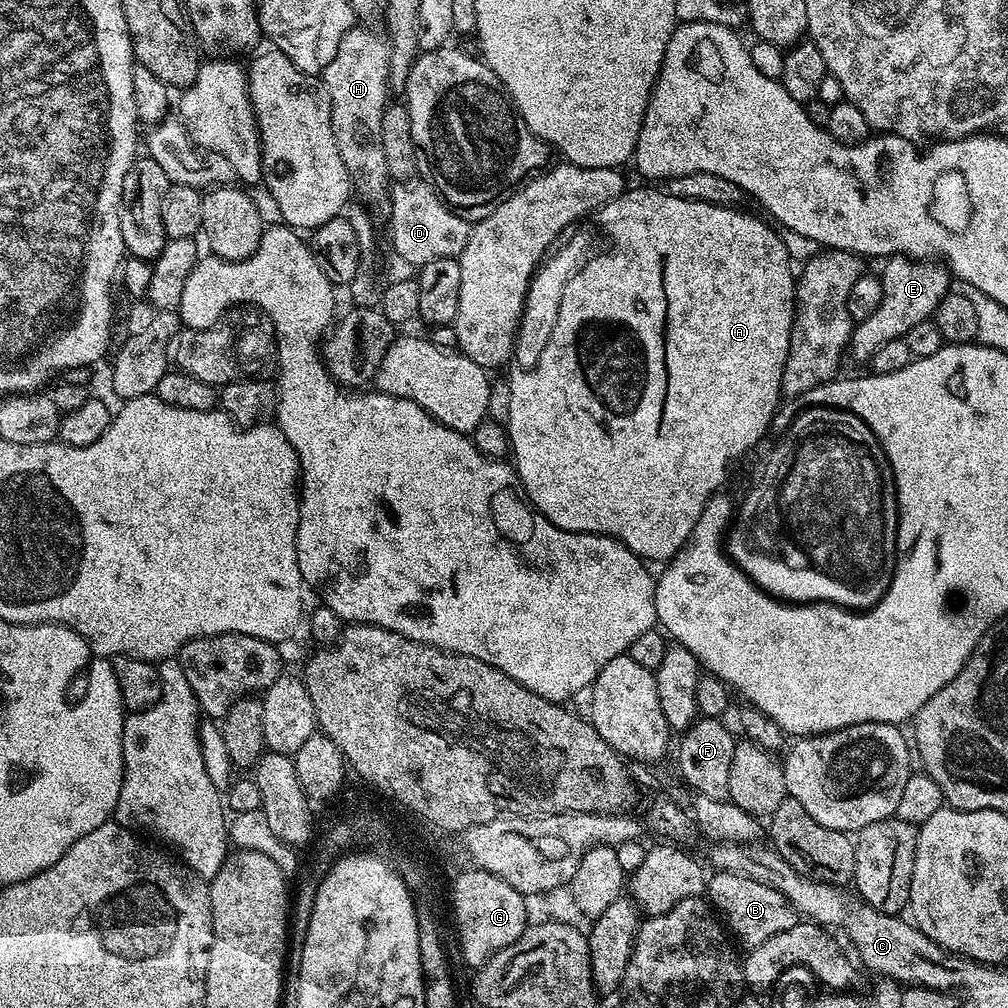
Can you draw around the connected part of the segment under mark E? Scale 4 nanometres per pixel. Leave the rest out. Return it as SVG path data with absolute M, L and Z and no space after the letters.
M889 256L883 261L884 272L879 273L882 281L882 302L870 318L859 321L852 329L850 356L856 360L871 361L878 346L885 342L903 340L904 335L918 322L931 320L936 315L936 308L945 295L950 292L947 268L936 262L913 262L907 256Z

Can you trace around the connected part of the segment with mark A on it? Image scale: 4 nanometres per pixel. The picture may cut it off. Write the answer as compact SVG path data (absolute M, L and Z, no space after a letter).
M636 188L633 192L632 189L625 190L621 196L608 201L598 210L600 228L612 239L612 245L609 246L608 252L602 253L601 256L598 256L598 254L593 255L574 274L574 278L571 278L565 292L562 294L561 306L558 307L558 318L554 325L553 334L551 334L550 340L546 344L546 350L542 351L542 356L538 359L537 364L528 371L514 371L515 373L508 380L508 424L506 423L506 431L510 445L510 460L515 467L519 487L522 489L528 503L554 526L558 526L567 532L589 532L599 536L613 536L614 539L625 544L635 556L640 557L645 562L653 562L652 560L671 561L672 557L678 555L681 548L691 538L694 526L709 500L721 491L720 473L725 457L745 444L749 444L752 449L755 449L759 445L759 440L767 434L768 428L770 432L773 427L774 417L777 415L782 403L780 387L782 386L782 374L786 366L786 358L790 350L792 321L796 315L797 277L794 275L794 268L792 272L792 260L788 257L788 248L784 245L783 238L779 236L781 233L771 223L768 223L769 225L763 224L758 217L747 216L746 213L735 212L735 210L736 208L732 206L724 207L722 205L710 205L706 202L683 200L680 197L669 195L664 190L655 192L652 188Z

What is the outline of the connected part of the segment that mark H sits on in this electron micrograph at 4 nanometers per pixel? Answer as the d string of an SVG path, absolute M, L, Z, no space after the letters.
M354 26L344 33L334 58L330 58L324 68L322 83L330 102L334 142L338 142L342 162L346 162L346 170L352 175L355 195L365 201L383 201L390 192L390 177L383 153L382 120L384 109L390 104L388 67L392 50L381 33L379 36L372 28L360 27Z

